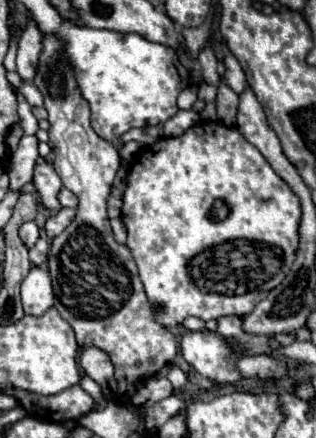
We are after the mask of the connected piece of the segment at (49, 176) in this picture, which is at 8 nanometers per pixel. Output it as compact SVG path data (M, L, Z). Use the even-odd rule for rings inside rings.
M40 162L40 164L34 166L34 186L38 188L38 192L42 196L42 204L46 208L60 210L56 196L62 188L62 182L60 182L60 176L56 174L56 170L52 168L52 164Z

